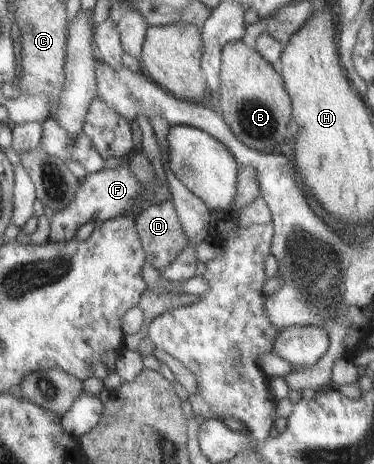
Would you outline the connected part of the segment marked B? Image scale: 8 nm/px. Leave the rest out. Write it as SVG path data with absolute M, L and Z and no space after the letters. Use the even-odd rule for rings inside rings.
M243 40L226 43L220 55L220 98L212 101L217 111L222 114L232 132L250 148L272 150L280 140L286 139L284 132L289 132L288 122L292 114L292 101L278 69L266 62L261 54Z

